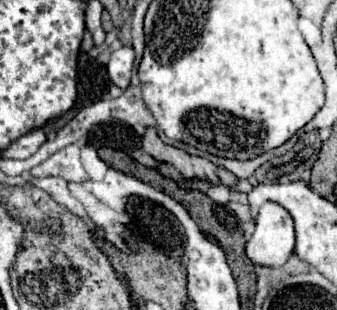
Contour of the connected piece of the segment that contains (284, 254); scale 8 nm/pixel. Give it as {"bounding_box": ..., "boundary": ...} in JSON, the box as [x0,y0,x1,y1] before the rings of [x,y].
{"bounding_box":[246,202,294,266],"boundary":[[[266,202],[256,216],[256,230],[246,242],[246,254],[260,266],[282,266],[294,252],[294,222],[278,202]]]}

